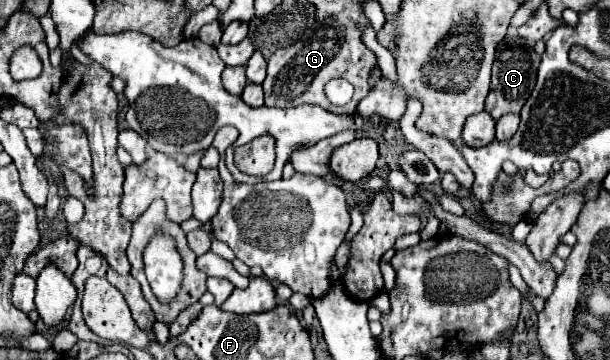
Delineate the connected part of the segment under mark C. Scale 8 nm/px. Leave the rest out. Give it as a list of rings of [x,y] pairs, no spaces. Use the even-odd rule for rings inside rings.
[[[506,36],[502,40],[502,46],[498,46],[498,50],[496,50],[490,94],[486,98],[486,112],[494,120],[498,120],[504,114],[520,114],[526,98],[534,90],[538,66],[540,66],[540,56],[534,52],[532,42],[522,42],[522,38],[518,38],[518,36]]]

